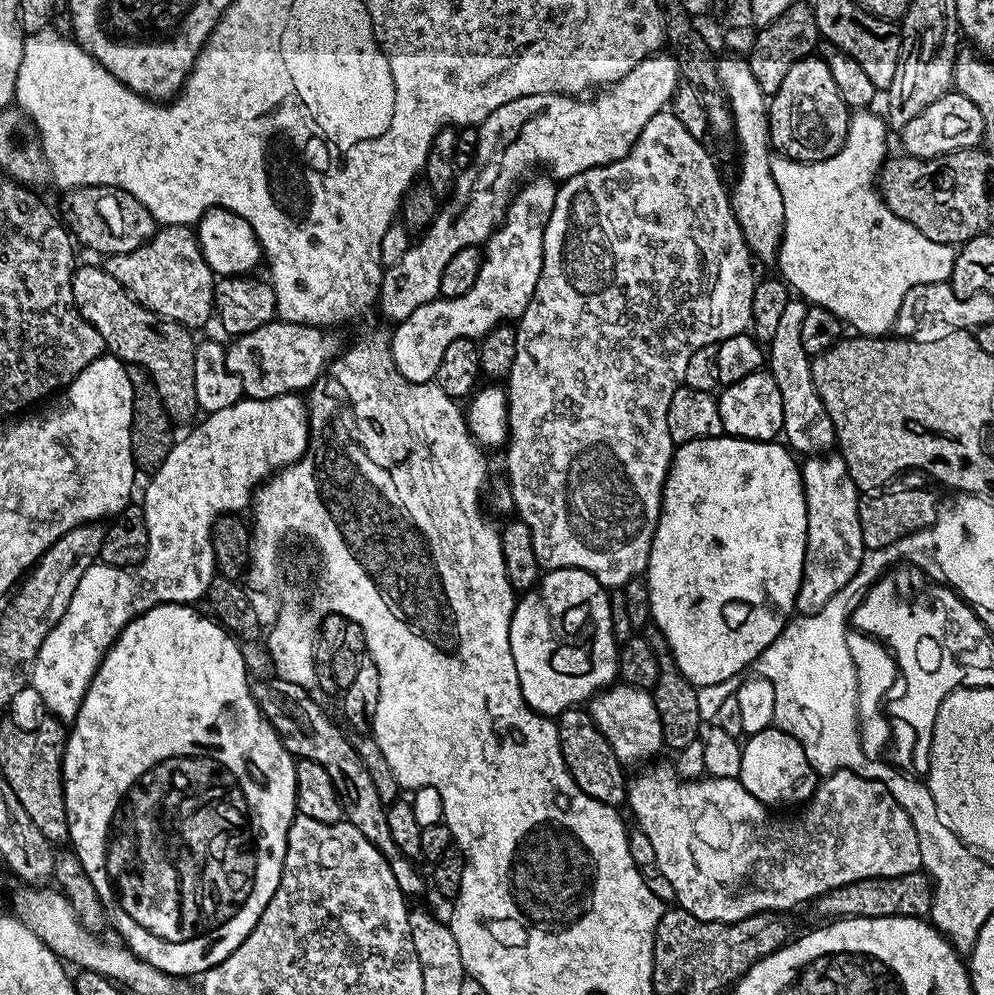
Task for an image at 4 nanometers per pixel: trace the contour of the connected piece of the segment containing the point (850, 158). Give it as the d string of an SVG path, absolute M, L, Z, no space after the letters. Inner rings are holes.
M860 110L849 119L846 142L838 154L813 164L776 158L772 173L784 207L784 236L778 257L779 275L784 283L797 297L830 310L859 335L880 338L893 331L906 290L914 290L919 284L943 284L951 277L957 249L951 244L930 242L910 222L898 218L880 197L877 184L880 168L889 155L889 129L885 117L874 113Z

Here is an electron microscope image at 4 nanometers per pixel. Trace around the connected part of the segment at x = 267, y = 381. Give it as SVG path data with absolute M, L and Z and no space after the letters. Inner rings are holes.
M277 318L266 326L258 326L258 330L250 334L235 337L226 348L226 366L242 382L247 399L300 394L303 388L311 389L320 375L325 375L328 365L341 351L332 332L335 331L315 324L286 324Z

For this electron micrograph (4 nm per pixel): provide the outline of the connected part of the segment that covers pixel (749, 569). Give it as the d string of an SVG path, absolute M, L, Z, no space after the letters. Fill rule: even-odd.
M715 436L679 445L673 451L672 464L664 479L664 494L660 498L660 517L654 530L652 549L648 555L646 579L652 607L651 623L659 628L672 652L678 670L697 688L714 686L718 682L736 680L743 668L751 669L756 659L778 638L796 612L796 595L804 577L804 551L806 550L806 502L802 468L797 457L783 443L767 440L741 440L738 436Z

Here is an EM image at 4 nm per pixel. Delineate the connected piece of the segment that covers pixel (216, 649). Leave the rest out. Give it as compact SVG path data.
M155 604L153 608L146 610L142 615L135 616L120 631L118 638L108 647L108 652L101 658L100 665L96 668L94 678L80 703L78 714L75 720L71 721L70 731L67 733L64 745L64 801L66 802L66 814L68 815L70 848L82 862L86 874L90 874L90 882L94 882L94 890L98 890L98 898L102 902L102 906L104 908L114 906L114 898L120 896L120 890L122 890L122 876L126 874L126 880L128 880L134 874L136 868L150 868L150 870L154 868L154 876L158 876L160 870L164 870L162 866L166 866L166 870L170 868L170 874L174 872L174 876L180 882L180 896L178 896L178 902L180 902L180 978L190 978L195 972L203 974L210 971L214 966L218 966L230 954L234 954L234 950L238 950L238 946L242 946L242 942L250 934L250 930L254 930L262 910L266 910L270 898L274 898L274 894L280 885L280 875L282 874L282 866L286 858L286 846L288 845L288 830L292 825L292 819L298 815L296 810L296 760L284 748L275 726L268 721L268 717L265 716L258 705L253 686L251 688L248 685L250 673L247 666L244 665L244 654L241 645L239 643L235 644L237 641L234 639L233 633L229 632L227 628L222 627L215 619L209 618L203 611L201 611L202 613L195 612L194 609L195 607L187 604Z

